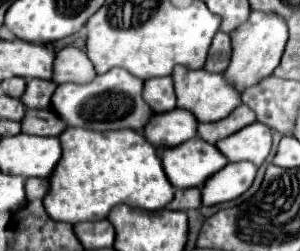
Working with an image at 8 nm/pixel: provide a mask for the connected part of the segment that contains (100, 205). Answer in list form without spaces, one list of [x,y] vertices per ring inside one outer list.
[[[66,128],[58,136],[58,140],[62,144],[62,158],[48,178],[50,192],[46,192],[44,196],[44,208],[52,216],[52,220],[70,224],[86,220],[102,220],[116,204],[130,204],[132,208],[142,208],[142,210],[160,210],[172,200],[174,188],[162,170],[158,150],[140,132],[136,130],[94,132],[84,128]]]

